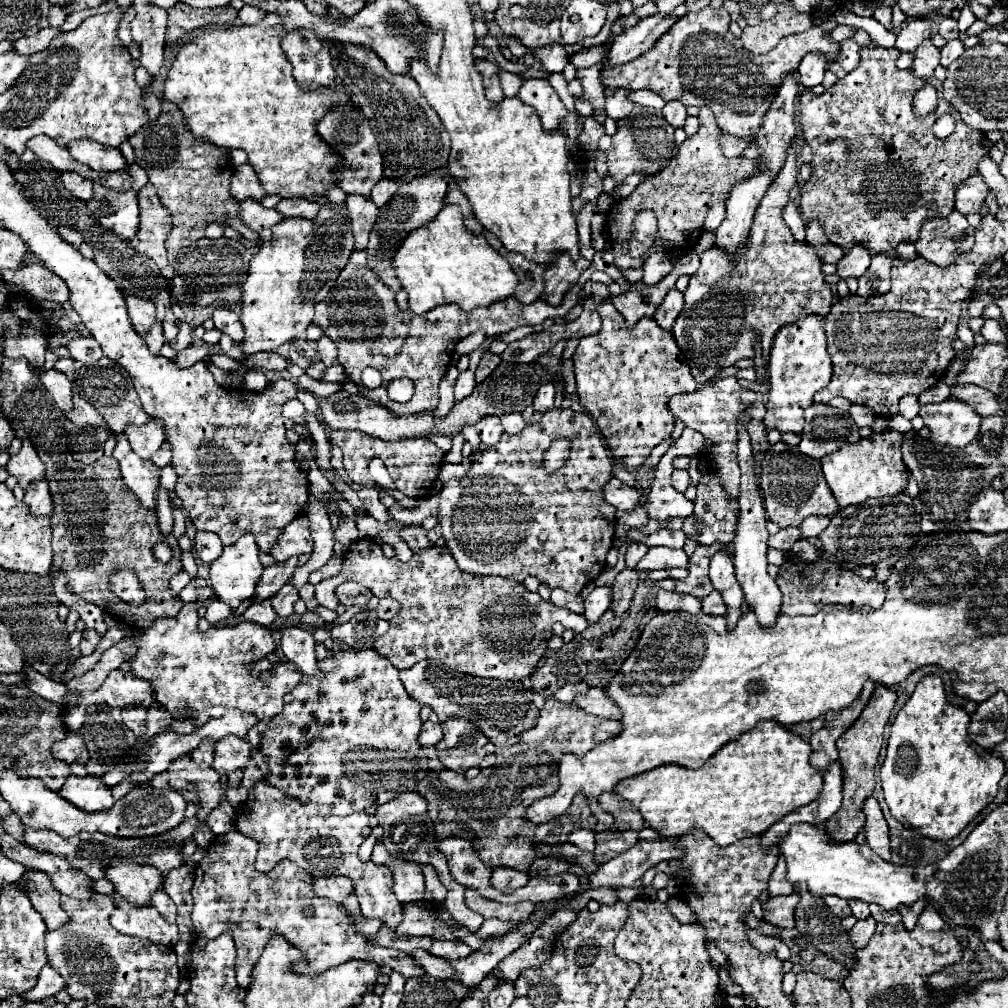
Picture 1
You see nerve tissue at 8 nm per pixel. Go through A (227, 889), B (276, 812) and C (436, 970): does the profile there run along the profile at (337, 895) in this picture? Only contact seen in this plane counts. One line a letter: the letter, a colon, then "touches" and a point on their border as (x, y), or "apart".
A: touches (320, 895)
B: touches (338, 875)
C: apart

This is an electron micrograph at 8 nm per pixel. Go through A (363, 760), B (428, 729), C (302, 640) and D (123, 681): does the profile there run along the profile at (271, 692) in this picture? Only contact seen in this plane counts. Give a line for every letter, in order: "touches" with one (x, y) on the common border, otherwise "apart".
A: touches (282, 702)
B: apart
C: touches (296, 666)
D: touches (148, 682)

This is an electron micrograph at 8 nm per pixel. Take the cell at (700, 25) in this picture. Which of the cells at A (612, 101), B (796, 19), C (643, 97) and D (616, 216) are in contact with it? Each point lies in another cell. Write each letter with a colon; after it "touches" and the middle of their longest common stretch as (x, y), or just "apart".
A: touches (619, 86)
B: touches (772, 47)
C: touches (651, 91)
D: touches (714, 117)

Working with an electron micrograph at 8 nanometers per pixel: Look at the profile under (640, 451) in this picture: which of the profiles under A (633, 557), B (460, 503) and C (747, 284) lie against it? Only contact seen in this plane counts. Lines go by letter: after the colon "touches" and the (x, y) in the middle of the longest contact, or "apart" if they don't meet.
A: apart
B: touches (600, 434)
C: touches (684, 358)

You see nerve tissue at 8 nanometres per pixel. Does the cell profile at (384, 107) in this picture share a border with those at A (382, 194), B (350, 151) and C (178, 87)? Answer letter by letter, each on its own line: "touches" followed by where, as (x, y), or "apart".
A: touches (391, 180)
B: touches (375, 137)
C: touches (347, 90)

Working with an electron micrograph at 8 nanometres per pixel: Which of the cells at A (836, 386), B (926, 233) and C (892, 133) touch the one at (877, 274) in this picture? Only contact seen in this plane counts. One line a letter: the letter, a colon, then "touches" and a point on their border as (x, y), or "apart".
A: touches (882, 293)
B: apart
C: touches (882, 252)

